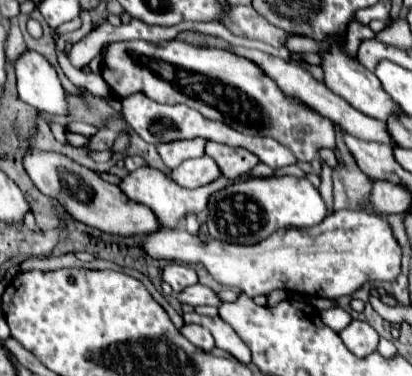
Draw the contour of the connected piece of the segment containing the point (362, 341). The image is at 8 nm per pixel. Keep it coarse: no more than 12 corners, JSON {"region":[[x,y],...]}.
{"region":[[351,321],[339,337],[357,357],[377,349],[379,335],[365,321]]}

